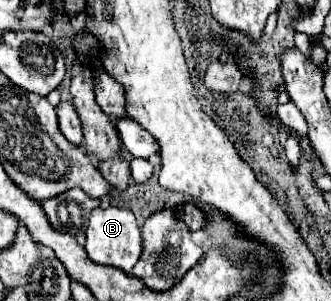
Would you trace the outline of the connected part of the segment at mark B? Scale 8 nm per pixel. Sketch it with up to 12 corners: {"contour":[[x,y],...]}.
{"contour":[[92,210],[86,254],[128,274],[140,258],[130,210]]}

